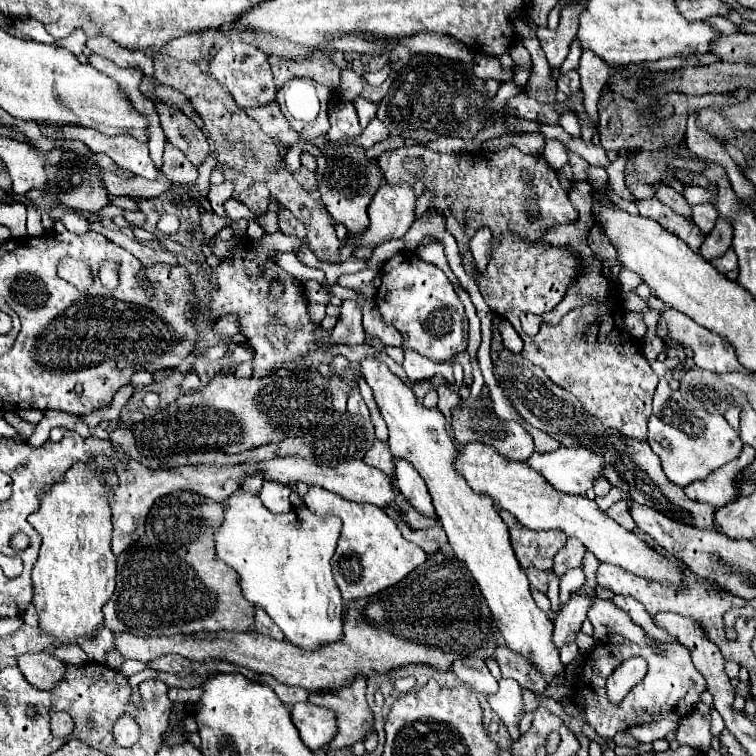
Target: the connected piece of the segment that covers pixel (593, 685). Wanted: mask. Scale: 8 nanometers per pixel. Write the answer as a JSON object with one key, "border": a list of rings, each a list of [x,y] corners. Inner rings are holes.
{"border":[[[598,643],[584,657],[584,689],[576,691],[576,707],[588,719],[588,723],[598,731],[600,737],[612,739],[618,731],[626,731],[628,727],[652,723],[660,719],[680,721],[684,715],[694,711],[700,701],[700,693],[706,689],[706,681],[700,671],[694,667],[692,659],[686,657],[686,649],[678,643],[664,643],[664,653],[658,655],[652,647],[636,647],[634,643],[614,645],[614,643]],[[630,657],[644,657],[648,663],[648,675],[632,687],[632,691],[622,699],[620,705],[612,705],[606,695],[606,679],[614,673]]]}

